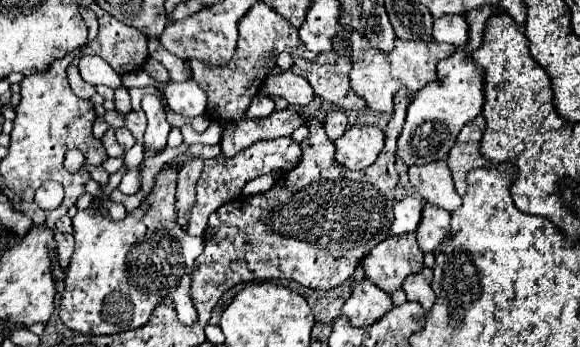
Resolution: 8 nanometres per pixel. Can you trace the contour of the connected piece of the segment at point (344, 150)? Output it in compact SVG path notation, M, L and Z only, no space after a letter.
M355 125L335 141L335 161L347 169L367 169L385 145L385 133L373 125Z

